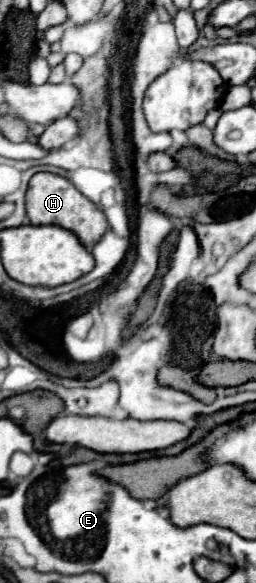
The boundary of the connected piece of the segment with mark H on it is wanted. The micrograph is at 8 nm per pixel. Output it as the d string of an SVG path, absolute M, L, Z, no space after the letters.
M38 172L32 176L26 192L26 212L30 224L58 224L70 232L74 232L84 246L90 246L100 240L100 236L108 230L108 222L104 212L90 202L82 192L74 188L74 184L58 174Z

